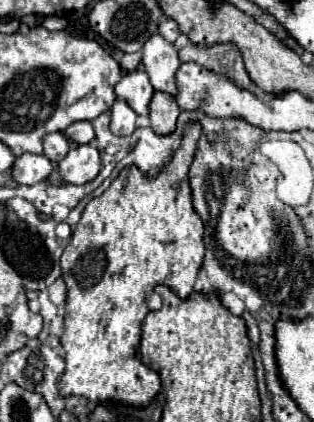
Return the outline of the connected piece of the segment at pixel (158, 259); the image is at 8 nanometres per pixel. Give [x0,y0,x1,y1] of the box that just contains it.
[59,122,205,406]

